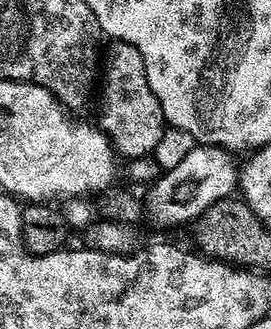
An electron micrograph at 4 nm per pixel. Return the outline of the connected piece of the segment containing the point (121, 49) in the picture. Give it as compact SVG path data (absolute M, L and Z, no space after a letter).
M116 41L110 42L108 45L110 46L109 52L106 55L104 52L103 70L99 75L99 95L101 91L99 126L118 156L124 157L126 155L129 161L140 161L152 156L157 144L159 144L159 139L167 128L165 114L159 105L159 97L155 97L155 93L151 93L151 85L147 81L147 69L139 49L135 49L133 45Z

